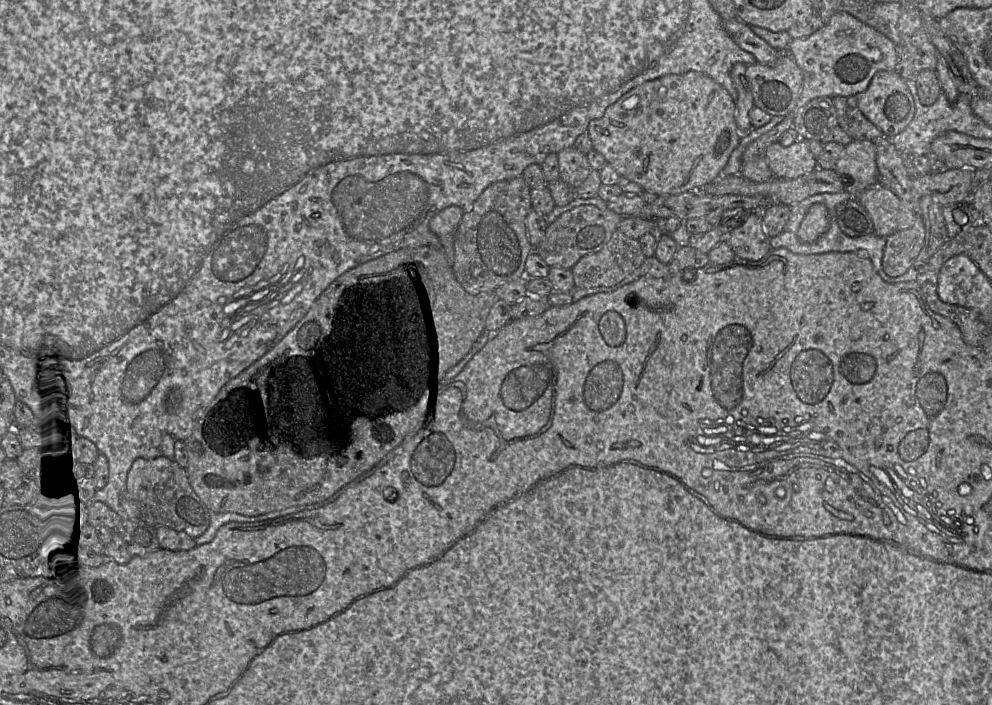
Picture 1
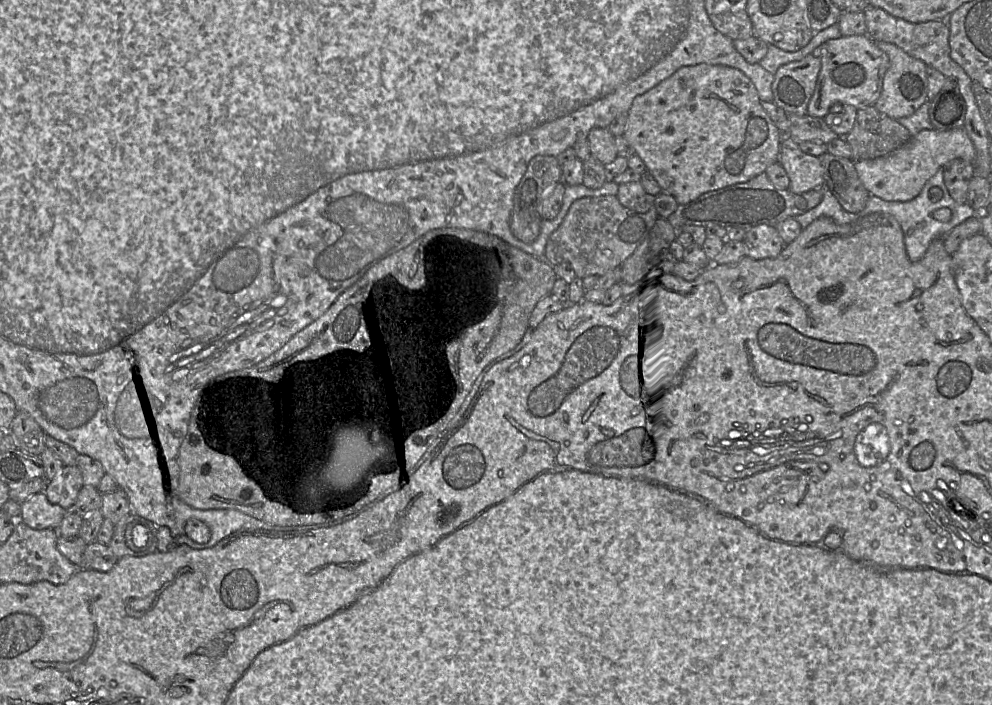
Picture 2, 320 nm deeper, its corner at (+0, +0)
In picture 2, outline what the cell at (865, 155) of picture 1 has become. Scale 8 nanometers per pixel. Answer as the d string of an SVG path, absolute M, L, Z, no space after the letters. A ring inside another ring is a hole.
M964 127L950 130L922 130L901 147L875 159L855 161L860 180L871 195L887 201L909 201L919 195L925 183L944 165L961 158L974 163L976 151Z

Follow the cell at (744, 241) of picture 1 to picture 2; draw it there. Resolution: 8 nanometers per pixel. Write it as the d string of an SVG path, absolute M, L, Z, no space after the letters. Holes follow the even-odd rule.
M758 225L747 230L743 243L745 255L753 259L774 258L785 246L776 228L769 225Z

